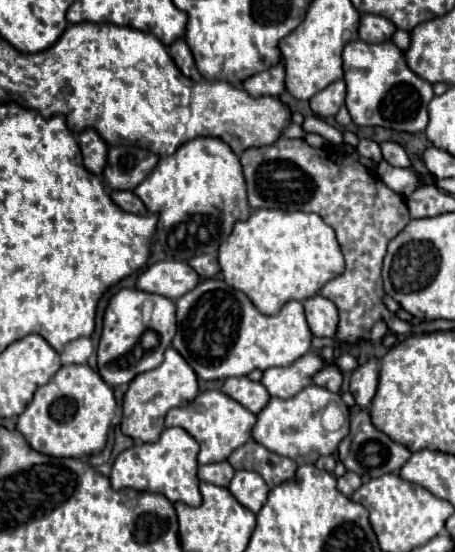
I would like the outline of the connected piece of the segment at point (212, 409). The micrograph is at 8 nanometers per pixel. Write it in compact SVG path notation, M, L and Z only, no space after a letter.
M203 391L189 405L171 409L165 417L165 427L183 427L199 443L199 465L205 465L225 461L237 447L245 445L251 439L255 421L257 415L253 415L223 391Z

